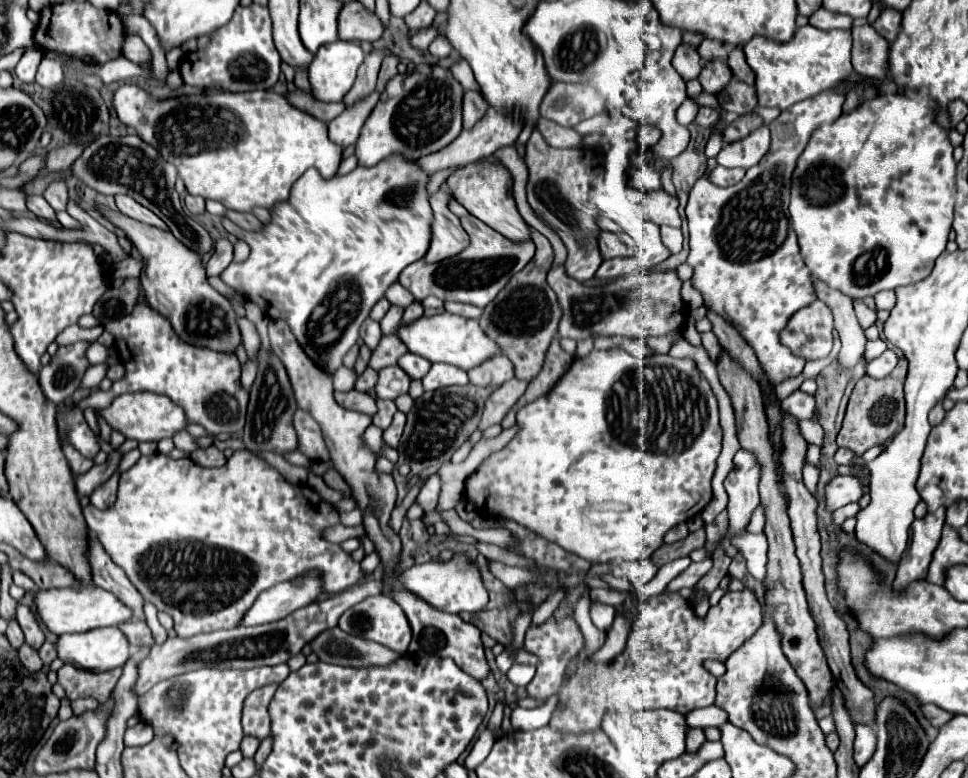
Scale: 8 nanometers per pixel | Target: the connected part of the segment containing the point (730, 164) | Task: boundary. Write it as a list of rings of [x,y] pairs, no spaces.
[[[764,124],[762,128],[754,130],[750,136],[742,138],[738,142],[726,144],[720,150],[720,154],[716,156],[716,162],[722,164],[724,168],[748,170],[762,160],[762,156],[768,152],[768,148],[770,148],[770,130]]]

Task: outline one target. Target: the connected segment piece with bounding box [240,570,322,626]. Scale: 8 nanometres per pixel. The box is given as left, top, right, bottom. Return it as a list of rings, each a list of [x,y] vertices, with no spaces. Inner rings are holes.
[[[308,570],[302,576],[278,584],[258,596],[254,606],[242,618],[242,626],[258,626],[266,622],[276,622],[294,610],[308,606],[322,596],[322,574],[318,570]]]

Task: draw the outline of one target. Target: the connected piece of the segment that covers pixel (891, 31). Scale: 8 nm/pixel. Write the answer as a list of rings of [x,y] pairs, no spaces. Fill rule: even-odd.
[[[884,8],[882,14],[880,14],[880,18],[872,26],[888,42],[894,42],[896,36],[898,36],[898,30],[900,30],[900,22],[902,22],[902,12],[898,12],[894,8]]]

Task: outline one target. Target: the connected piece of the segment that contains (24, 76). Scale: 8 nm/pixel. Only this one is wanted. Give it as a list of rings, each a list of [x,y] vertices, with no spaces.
[[[26,50],[26,54],[20,58],[20,62],[14,68],[14,74],[22,80],[22,82],[34,82],[34,76],[38,72],[38,62],[42,60],[42,52],[40,50]]]

